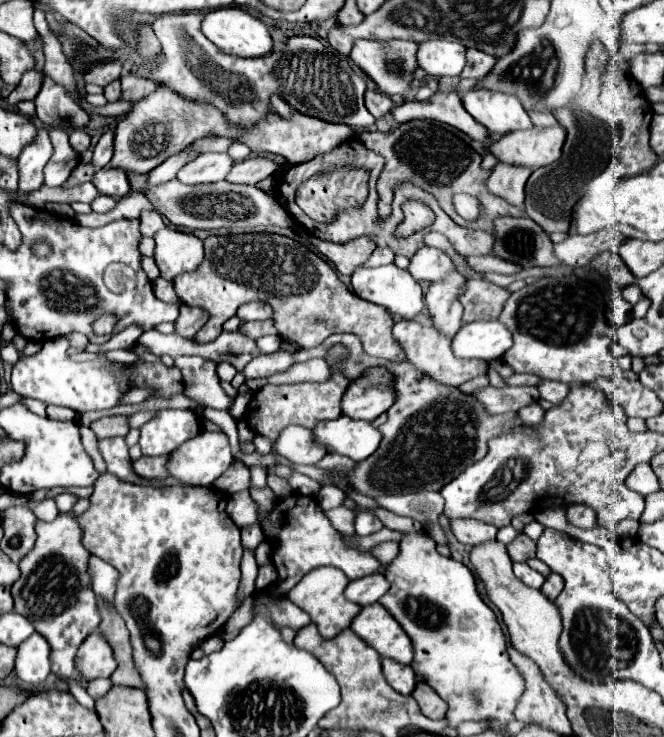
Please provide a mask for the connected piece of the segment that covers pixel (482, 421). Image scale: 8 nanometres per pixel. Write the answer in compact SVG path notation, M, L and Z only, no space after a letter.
M332 334L328 336L320 346L314 348L300 348L294 352L294 362L306 362L310 358L326 358L326 352L330 346L334 344L344 344L350 350L350 358L342 364L342 372L350 378L356 380L356 376L360 376L360 372L364 372L370 366L376 364L384 364L392 374L394 374L394 388L396 388L396 406L392 406L388 410L388 422L380 426L382 432L382 442L380 448L366 458L364 462L360 462L350 474L340 474L334 472L336 476L348 476L350 484L354 486L354 490L366 494L366 496L378 496L378 494L410 494L410 492L420 492L420 490L440 490L442 486L446 486L448 482L452 482L454 478L458 478L470 464L482 460L488 452L488 442L496 436L508 434L512 430L520 430L526 428L526 424L518 418L516 412L506 412L506 414L488 414L488 410L476 400L474 394L466 394L460 392L456 386L444 386L438 380L430 378L428 374L420 372L410 360L402 360L402 362L386 362L386 360L378 360L368 356L366 352L362 352L362 342L358 336L352 334Z

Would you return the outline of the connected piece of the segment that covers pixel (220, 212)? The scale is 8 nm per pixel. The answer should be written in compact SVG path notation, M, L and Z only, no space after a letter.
M170 180L160 188L150 188L146 198L156 206L156 210L168 218L170 224L188 230L220 230L226 228L234 234L252 234L252 232L279 234L277 229L292 228L288 212L280 208L278 200L270 194L258 190L256 186L236 186L228 182L200 184L188 188L178 180Z

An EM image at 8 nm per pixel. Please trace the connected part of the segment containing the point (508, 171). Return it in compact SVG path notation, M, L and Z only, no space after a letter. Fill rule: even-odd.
M496 162L496 166L492 168L492 172L486 180L486 186L492 194L496 194L504 200L510 200L510 204L522 206L524 204L524 186L526 186L526 180L530 174L532 174L530 168Z

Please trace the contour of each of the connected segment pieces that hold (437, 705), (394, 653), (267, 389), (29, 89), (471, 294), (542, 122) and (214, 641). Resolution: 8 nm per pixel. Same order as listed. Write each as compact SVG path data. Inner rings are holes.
M426 682L416 684L412 696L418 702L418 706L420 706L420 710L422 710L424 716L428 716L432 720L442 720L444 718L448 706L446 706L446 702L432 688L428 688Z
M376 602L372 606L364 606L352 620L350 628L380 656L394 658L400 664L412 662L412 646L408 634L382 604Z
M330 368L330 372L332 372L332 376L326 382L300 382L300 384L280 384L280 386L266 384L264 388L260 388L252 396L252 400L246 408L246 414L244 414L250 430L254 434L266 436L274 444L286 426L298 424L298 426L314 428L322 420L340 416L342 414L340 400L342 400L344 390L348 388L350 380L344 374L340 374L338 370Z
M26 72L26 74L22 76L22 82L14 88L14 92L7 98L4 98L6 108L14 110L18 102L22 102L22 100L32 100L32 98L38 94L40 86L42 86L42 74L38 74L38 72Z
M468 280L464 296L460 296L460 302L464 306L462 322L498 318L508 296L510 292L488 280Z
M532 110L532 112L530 112L530 118L532 118L532 122L534 122L536 126L552 126L552 124L556 124L556 118L554 118L552 114L548 114L548 112Z
M212 636L212 638L208 638L200 648L196 648L194 652L192 652L192 658L202 658L202 656L206 656L206 654L210 654L210 652L216 652L216 650L220 650L222 648L222 640L220 638L216 638L216 636Z

